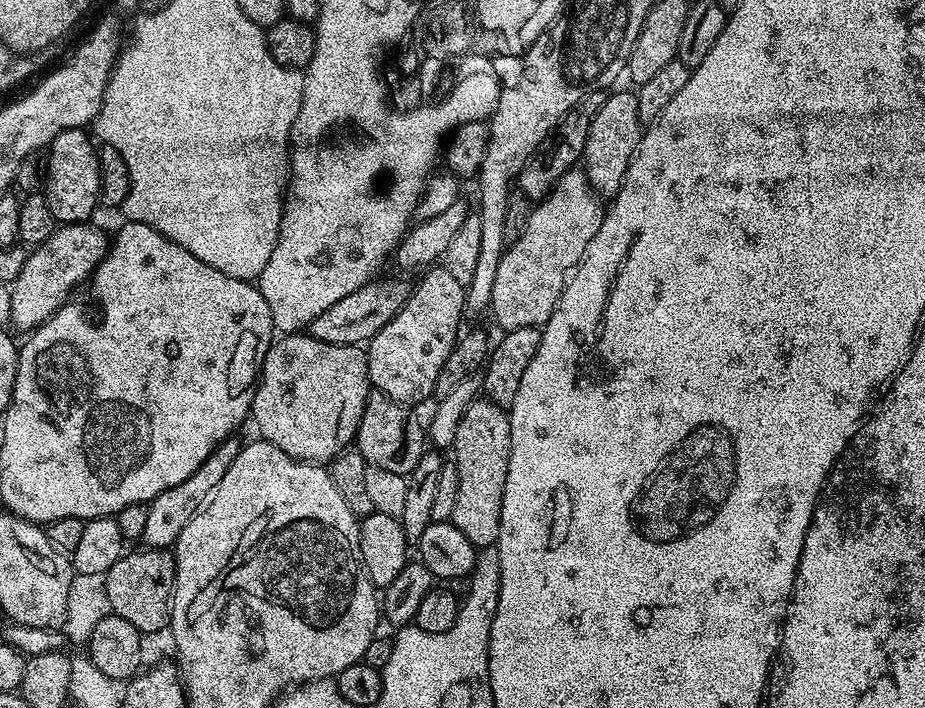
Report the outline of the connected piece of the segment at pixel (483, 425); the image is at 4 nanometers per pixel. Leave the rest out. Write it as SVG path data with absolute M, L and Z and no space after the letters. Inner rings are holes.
M477 398L470 406L466 406L466 414L462 414L462 422L458 422L458 434L450 449L454 454L457 470L457 498L450 522L470 538L470 542L478 550L493 547L500 533L502 518L502 498L506 490L506 474L510 466L510 422L509 413L499 408L496 403L487 398Z

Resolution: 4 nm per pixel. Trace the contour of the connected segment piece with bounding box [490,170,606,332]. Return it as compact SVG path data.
M583 170L568 172L547 198L533 207L526 230L505 247L498 262L490 313L500 330L543 329L558 306L568 277L582 262L594 234L598 234L605 211Z

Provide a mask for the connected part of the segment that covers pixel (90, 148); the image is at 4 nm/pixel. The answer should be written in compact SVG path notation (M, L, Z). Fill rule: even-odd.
M84 128L62 130L46 149L42 194L60 226L91 221L92 211L100 204L100 153L86 133Z

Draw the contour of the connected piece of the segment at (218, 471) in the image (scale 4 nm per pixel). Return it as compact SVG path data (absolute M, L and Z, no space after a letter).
M236 438L223 440L208 455L206 462L202 462L202 466L198 466L198 470L190 474L190 478L178 482L178 486L170 486L170 490L162 490L162 494L158 494L150 501L146 514L146 530L142 537L147 547L171 549L175 545L182 530L186 530L188 523L199 514L201 508L216 493L218 482L222 482L222 477L230 471L230 466L234 466L234 458L238 458L241 447L241 441L236 441Z

